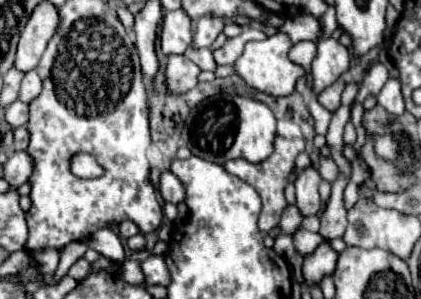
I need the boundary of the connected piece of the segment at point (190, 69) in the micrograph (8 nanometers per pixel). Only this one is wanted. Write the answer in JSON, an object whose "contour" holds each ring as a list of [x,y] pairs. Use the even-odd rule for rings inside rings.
{"contour":[[[171,55],[167,61],[167,83],[175,93],[193,89],[197,85],[199,73],[201,69],[185,55]]]}

